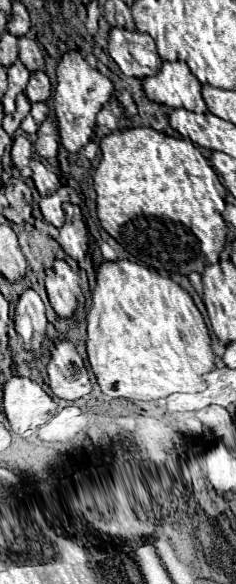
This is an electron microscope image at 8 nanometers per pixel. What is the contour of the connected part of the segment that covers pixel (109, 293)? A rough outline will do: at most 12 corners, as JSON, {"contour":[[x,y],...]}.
{"contour":[[103,261],[87,355],[109,397],[197,393],[215,369],[191,295]]}

